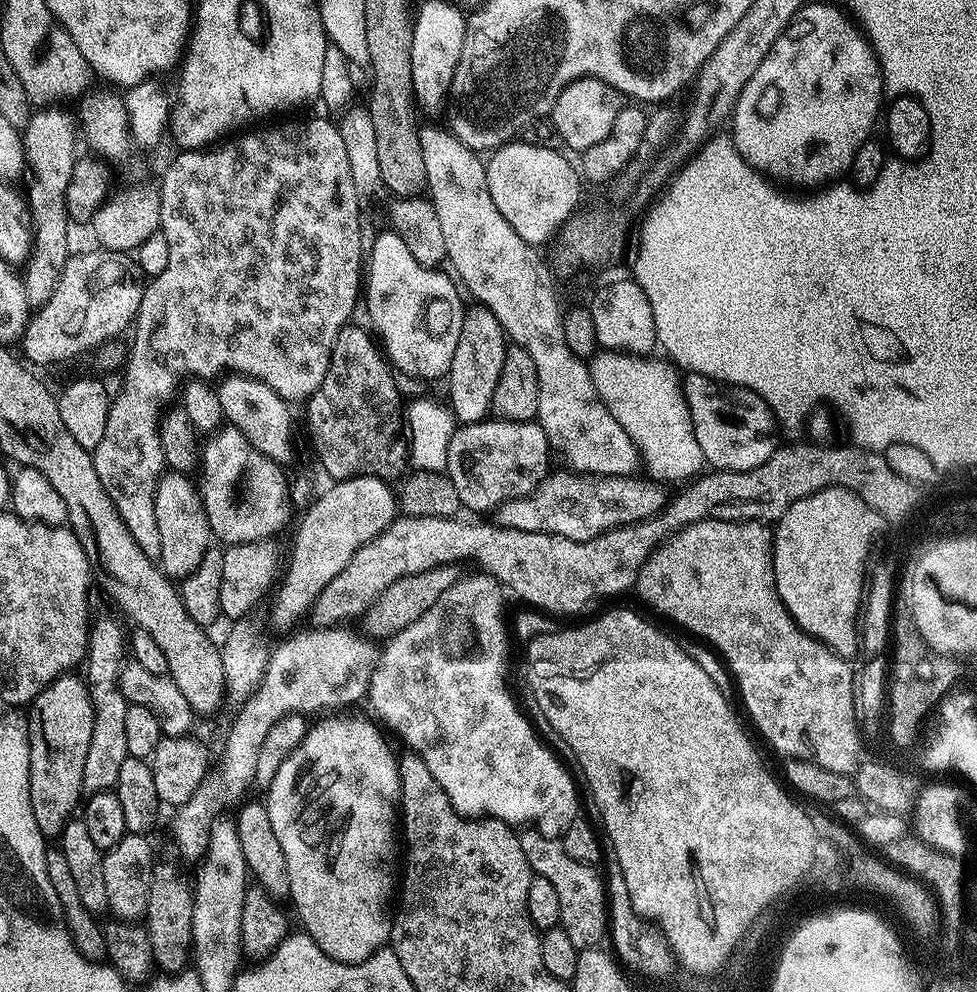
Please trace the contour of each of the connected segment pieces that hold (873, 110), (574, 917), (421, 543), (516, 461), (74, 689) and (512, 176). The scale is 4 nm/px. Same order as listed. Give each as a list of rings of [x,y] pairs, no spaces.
[[[805,3],[804,7],[796,13],[796,18],[789,24],[788,29],[776,39],[774,46],[770,46],[766,58],[762,58],[762,66],[758,66],[758,70],[754,70],[754,78],[750,78],[750,82],[746,82],[742,94],[736,99],[736,107],[733,108],[730,117],[730,125],[732,124],[730,139],[736,146],[736,153],[750,167],[755,168],[757,172],[771,178],[773,181],[781,182],[780,180],[785,180],[786,183],[793,184],[796,188],[810,188],[806,190],[823,189],[825,186],[839,181],[836,179],[843,172],[845,175],[851,169],[854,154],[858,154],[858,150],[873,135],[872,127],[875,124],[877,127],[878,121],[881,119],[882,104],[880,108],[880,99],[886,96],[884,77],[880,75],[880,66],[876,56],[872,53],[871,45],[868,44],[857,25],[839,7],[837,8],[832,4]]]
[[[535,830],[521,831],[519,838],[522,842],[522,854],[526,854],[526,862],[533,873],[550,878],[554,891],[558,893],[559,927],[564,928],[566,934],[570,934],[570,942],[574,942],[577,950],[597,947],[610,928],[605,877],[601,873],[599,876],[593,865],[570,858],[570,854],[562,850],[559,839],[544,836]]]
[[[397,515],[388,528],[366,542],[350,562],[330,581],[330,586],[318,594],[313,604],[310,620],[316,626],[334,626],[346,622],[350,616],[359,617],[379,597],[379,593],[393,581],[410,574],[422,574],[426,570],[441,568],[447,564],[468,564],[472,554],[472,532],[501,532],[504,527],[495,522],[460,520],[461,518],[438,518],[437,516]]]
[[[485,418],[476,424],[460,424],[453,431],[446,450],[448,463],[446,475],[450,478],[450,482],[454,482],[454,490],[458,490],[458,498],[465,509],[473,508],[476,512],[486,508],[494,510],[508,500],[528,496],[534,491],[543,482],[545,476],[549,475],[548,456],[550,457],[548,439],[539,423],[519,424],[513,420]]]
[[[76,674],[59,676],[51,686],[43,688],[32,699],[27,712],[30,806],[34,810],[34,822],[38,822],[38,830],[42,830],[46,838],[56,838],[68,825],[68,821],[73,819],[75,812],[72,811],[76,803],[78,808],[84,792],[82,766],[86,766],[90,734],[94,734],[94,709],[88,685],[81,677],[79,680]]]
[[[509,142],[487,157],[490,198],[494,198],[494,206],[498,206],[502,218],[514,226],[514,234],[527,244],[541,246],[551,236],[553,239],[573,212],[581,207],[582,177],[577,165],[573,161],[571,164],[563,154],[555,148]]]

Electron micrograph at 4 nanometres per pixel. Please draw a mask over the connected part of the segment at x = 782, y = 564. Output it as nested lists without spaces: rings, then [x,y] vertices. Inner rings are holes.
[[[845,488],[818,490],[806,498],[798,498],[782,518],[775,521],[772,538],[772,573],[776,592],[782,598],[786,610],[803,632],[809,632],[817,640],[823,641],[839,656],[852,658],[857,655],[857,633],[852,628],[852,613],[860,607],[856,605],[860,586],[860,563],[864,555],[874,547],[877,539],[878,521],[870,506]]]

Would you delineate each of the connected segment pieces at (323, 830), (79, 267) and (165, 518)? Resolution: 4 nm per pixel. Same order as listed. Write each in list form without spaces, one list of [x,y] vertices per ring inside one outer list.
[[[332,714],[329,720],[320,720],[317,724],[313,723],[308,729],[308,733],[302,738],[302,742],[297,748],[289,754],[286,762],[282,762],[282,766],[278,766],[278,774],[274,774],[274,780],[266,788],[266,803],[268,806],[268,813],[270,814],[270,823],[274,826],[274,834],[278,834],[278,842],[282,846],[282,854],[286,854],[286,870],[290,874],[290,904],[296,907],[296,912],[300,915],[300,920],[304,923],[303,931],[313,942],[321,948],[330,958],[334,958],[343,964],[360,964],[363,960],[368,960],[380,948],[385,947],[389,943],[392,934],[392,918],[393,913],[388,912],[388,899],[393,899],[394,893],[398,888],[398,856],[396,860],[396,844],[398,848],[398,805],[400,802],[400,765],[398,763],[397,753],[392,753],[390,745],[384,741],[385,733],[371,719],[363,720],[360,716],[336,716],[340,714]]]
[[[95,251],[69,255],[58,290],[46,306],[31,313],[22,345],[23,355],[28,355],[33,365],[60,364],[83,352],[91,353],[109,338],[119,337],[116,335],[135,321],[145,285],[136,281],[133,257],[127,252]]]
[[[165,471],[160,477],[160,489],[156,498],[160,539],[158,563],[160,571],[173,582],[182,581],[190,574],[194,574],[194,570],[198,570],[198,562],[202,562],[202,558],[214,544],[210,522],[206,518],[206,510],[199,491],[193,485],[191,488],[188,480],[189,477],[185,473]]]

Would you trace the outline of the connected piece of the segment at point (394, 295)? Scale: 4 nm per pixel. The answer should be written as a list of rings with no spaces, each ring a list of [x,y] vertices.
[[[385,230],[382,234],[380,232],[375,237],[366,260],[366,296],[368,292],[368,316],[372,319],[373,328],[371,331],[378,337],[391,367],[397,373],[405,372],[416,380],[443,381],[450,370],[450,362],[454,362],[458,334],[462,334],[466,304],[460,301],[461,289],[451,275],[448,277],[440,271],[444,270],[422,266],[422,262],[418,262],[418,258],[410,254],[406,242],[402,242],[402,238],[398,238],[398,234],[391,230]]]

